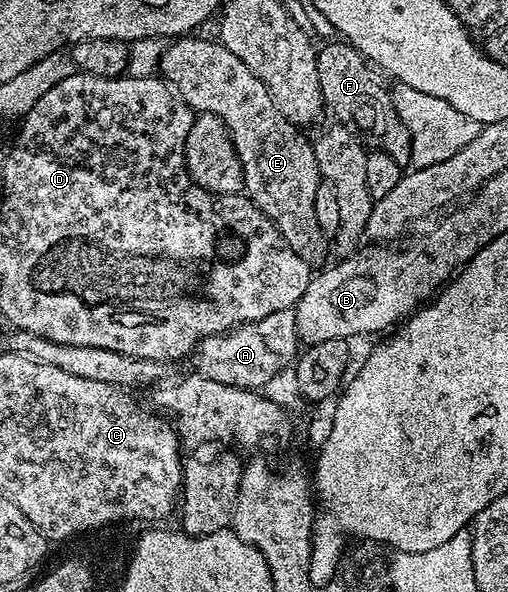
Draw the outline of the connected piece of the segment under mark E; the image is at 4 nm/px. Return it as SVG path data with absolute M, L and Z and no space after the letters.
M186 35L181 39L174 39L165 46L163 51L160 73L163 78L176 90L179 97L198 113L211 113L216 115L226 125L230 131L230 138L236 147L236 155L242 164L244 171L244 193L253 201L255 207L265 215L278 228L280 235L288 243L288 247L311 267L322 267L327 264L326 253L328 257L328 234L320 231L320 223L316 223L316 187L320 180L318 171L318 160L314 154L313 144L308 140L301 128L292 124L272 103L272 95L224 47L222 42L217 39L205 41L198 35Z

